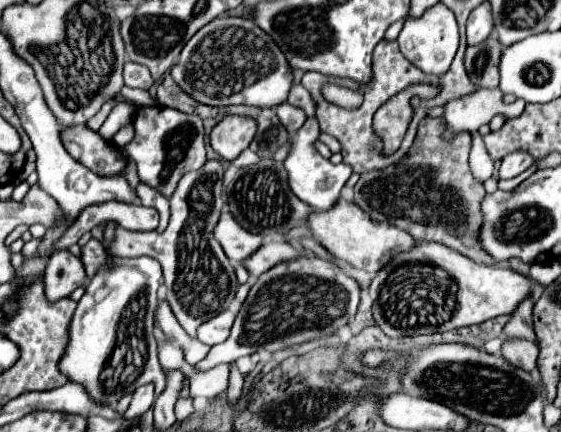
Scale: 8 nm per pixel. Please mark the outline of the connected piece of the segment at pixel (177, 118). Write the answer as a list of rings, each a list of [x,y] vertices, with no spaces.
[[[163,105],[137,107],[133,125],[135,125],[135,137],[125,147],[125,151],[137,163],[141,183],[155,187],[165,197],[173,195],[179,179],[187,171],[197,171],[199,167],[203,167],[203,161],[207,161],[203,121],[197,115],[185,115],[177,109]]]

